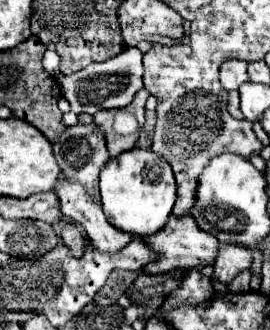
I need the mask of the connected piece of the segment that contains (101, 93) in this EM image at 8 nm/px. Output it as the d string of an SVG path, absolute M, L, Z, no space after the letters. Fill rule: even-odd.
M126 48L118 56L108 58L104 62L90 64L86 68L78 70L76 74L70 74L70 76L60 74L58 80L60 80L60 86L62 86L62 94L70 102L70 108L72 108L74 114L80 114L80 112L96 114L98 110L128 106L134 100L136 92L140 88L144 88L142 76L144 76L142 52L138 48Z

